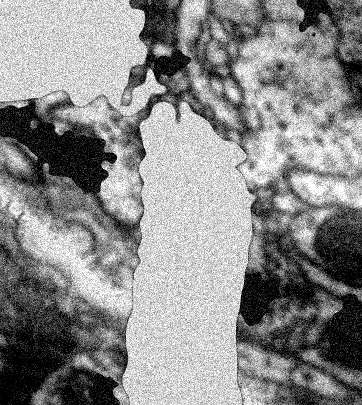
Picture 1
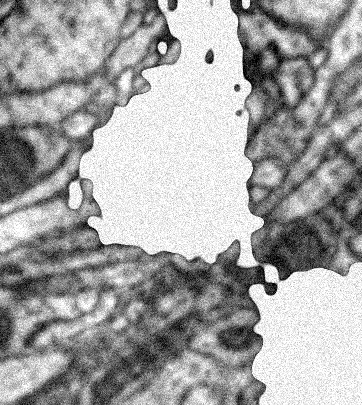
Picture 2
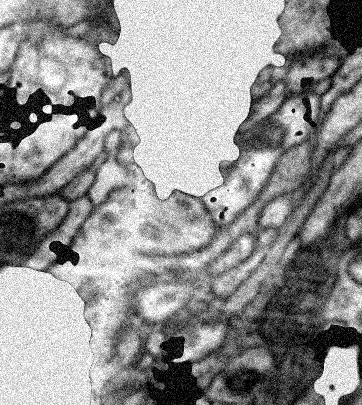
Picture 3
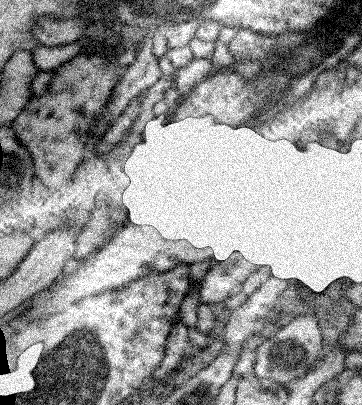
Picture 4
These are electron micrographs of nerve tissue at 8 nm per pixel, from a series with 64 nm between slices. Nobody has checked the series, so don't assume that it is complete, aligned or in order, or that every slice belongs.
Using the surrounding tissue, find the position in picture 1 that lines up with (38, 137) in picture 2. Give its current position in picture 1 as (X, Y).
(318, 215)

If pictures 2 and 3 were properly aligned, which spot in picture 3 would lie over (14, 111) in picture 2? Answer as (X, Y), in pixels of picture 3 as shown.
(13, 189)

